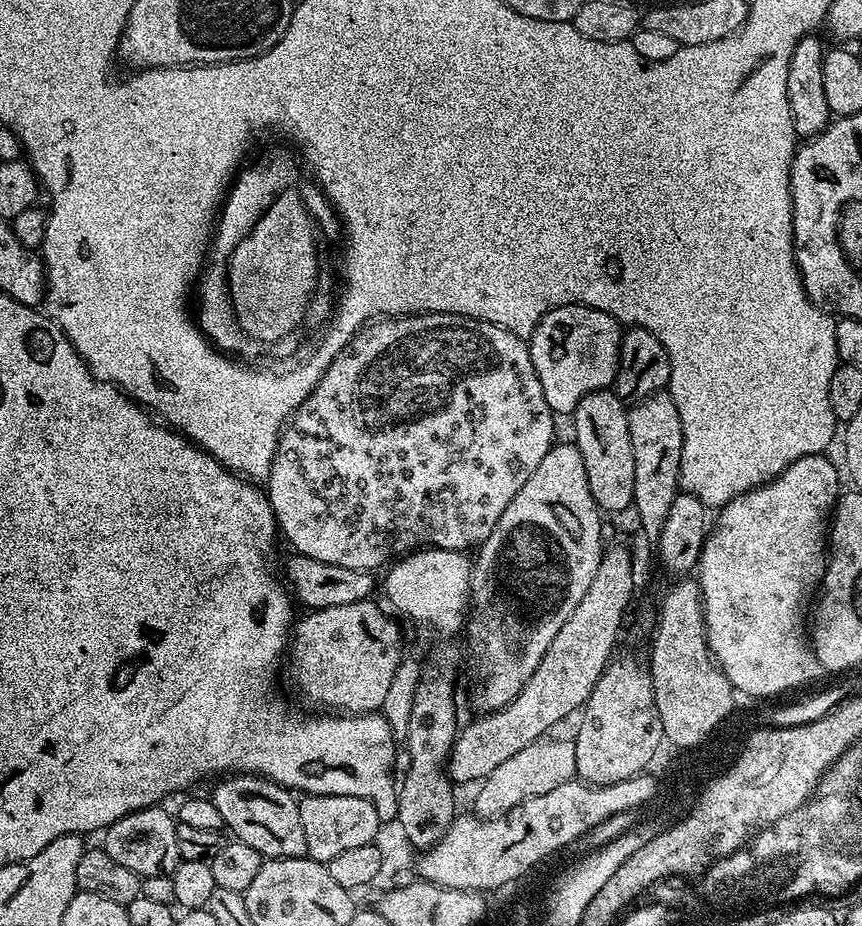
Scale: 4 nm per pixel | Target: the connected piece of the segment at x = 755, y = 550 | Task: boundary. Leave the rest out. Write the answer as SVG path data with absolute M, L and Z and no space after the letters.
M824 454L800 458L768 483L735 496L719 509L717 516L720 517L717 520L715 517L704 541L698 565L698 583L704 598L708 649L737 693L776 696L821 675L822 669L816 661L816 653L812 651L806 621L824 578L830 517L842 492L840 476L828 458Z

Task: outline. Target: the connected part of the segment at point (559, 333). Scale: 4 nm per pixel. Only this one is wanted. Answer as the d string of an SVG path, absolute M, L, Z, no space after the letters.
M581 304L558 306L540 319L534 334L527 341L528 353L534 362L538 382L542 382L542 394L546 394L546 406L550 406L553 414L561 414L560 412L571 414L576 411L578 402L586 398L586 394L603 392L615 385L620 371L621 335L622 325L619 320L615 320L602 310L594 310Z

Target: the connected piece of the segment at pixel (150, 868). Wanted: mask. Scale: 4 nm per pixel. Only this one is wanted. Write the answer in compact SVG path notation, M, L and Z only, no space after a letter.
M164 806L143 808L137 812L126 814L118 818L106 829L103 829L102 847L114 862L126 866L126 870L134 870L140 877L146 876L171 876L181 859L178 854L178 834L176 833L177 821L173 813Z

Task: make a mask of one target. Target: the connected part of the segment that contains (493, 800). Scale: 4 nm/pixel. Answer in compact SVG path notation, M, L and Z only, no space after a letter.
M541 738L526 750L518 750L514 758L506 758L498 770L494 770L479 785L480 793L476 796L475 815L481 818L500 818L514 806L526 802L535 796L541 796L554 790L554 786L562 786L567 780L576 776L575 743L568 740L552 740Z

